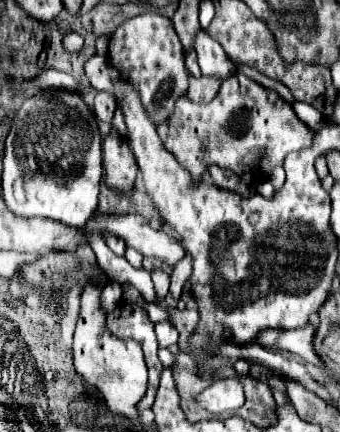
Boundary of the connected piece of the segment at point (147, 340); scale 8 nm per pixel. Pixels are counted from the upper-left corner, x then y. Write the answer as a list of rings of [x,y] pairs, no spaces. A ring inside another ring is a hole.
[[[127,302],[125,306],[115,308],[109,314],[109,330],[119,338],[133,338],[143,344],[145,360],[149,366],[149,390],[147,396],[141,400],[141,404],[137,404],[137,410],[141,416],[145,416],[145,412],[151,412],[155,392],[159,388],[159,376],[163,372],[163,364],[157,358],[155,324],[149,320],[147,312],[141,306]]]

